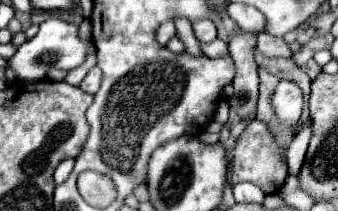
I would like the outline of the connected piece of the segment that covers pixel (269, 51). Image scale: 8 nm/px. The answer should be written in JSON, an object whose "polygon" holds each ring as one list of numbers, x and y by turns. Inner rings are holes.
{"polygon":[[265,32,258,35,257,48,268,58,291,58,293,55,293,52,290,50,283,38,274,37]]}

